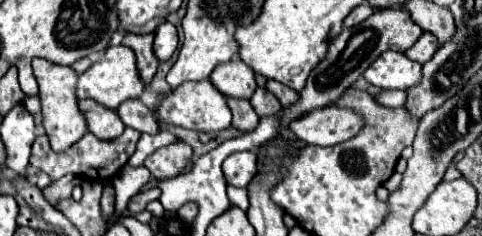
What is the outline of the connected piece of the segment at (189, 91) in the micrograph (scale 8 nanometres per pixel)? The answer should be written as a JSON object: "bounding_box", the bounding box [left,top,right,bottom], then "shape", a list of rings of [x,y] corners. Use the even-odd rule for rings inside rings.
{"bounding_box":[154,80,232,132],"shape":[[[210,80],[204,82],[184,82],[180,88],[172,90],[160,106],[154,110],[154,116],[158,122],[164,122],[168,126],[178,126],[178,128],[188,128],[196,132],[220,132],[230,126],[232,114],[230,108],[226,106],[226,96],[220,94]]]}

